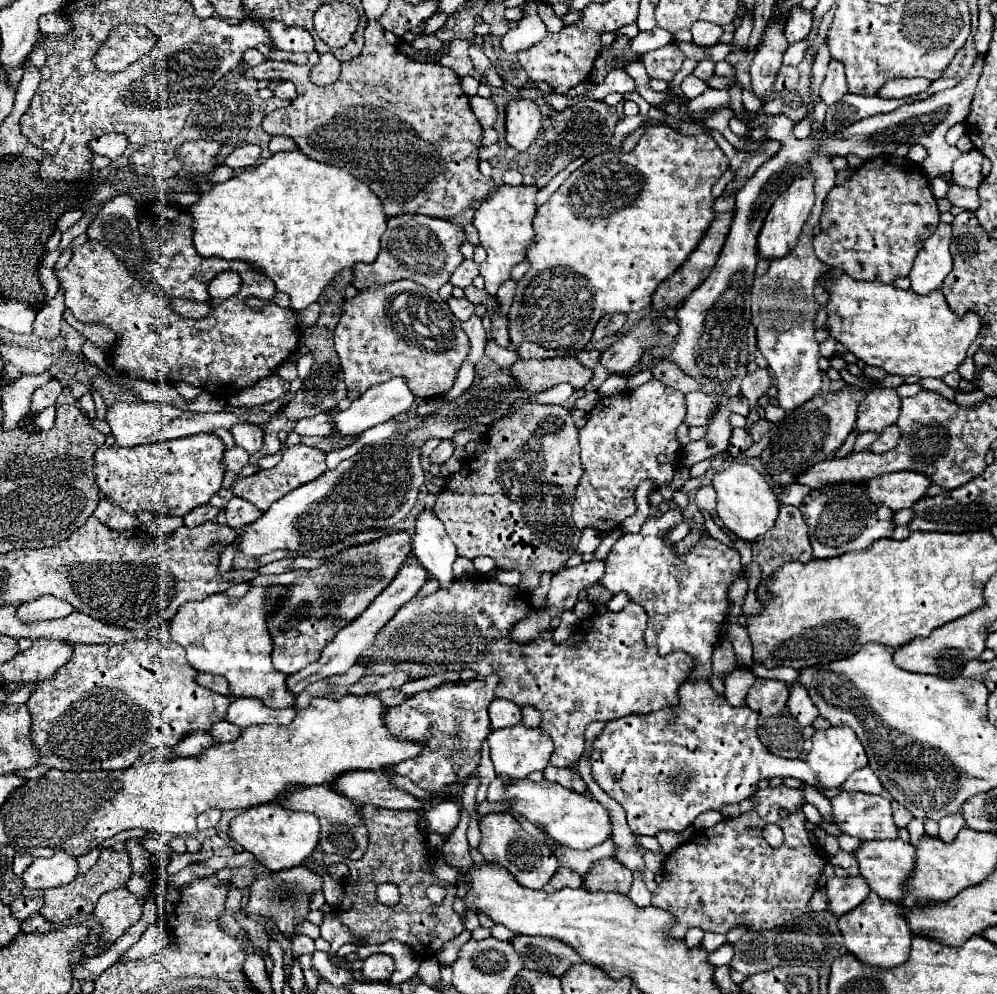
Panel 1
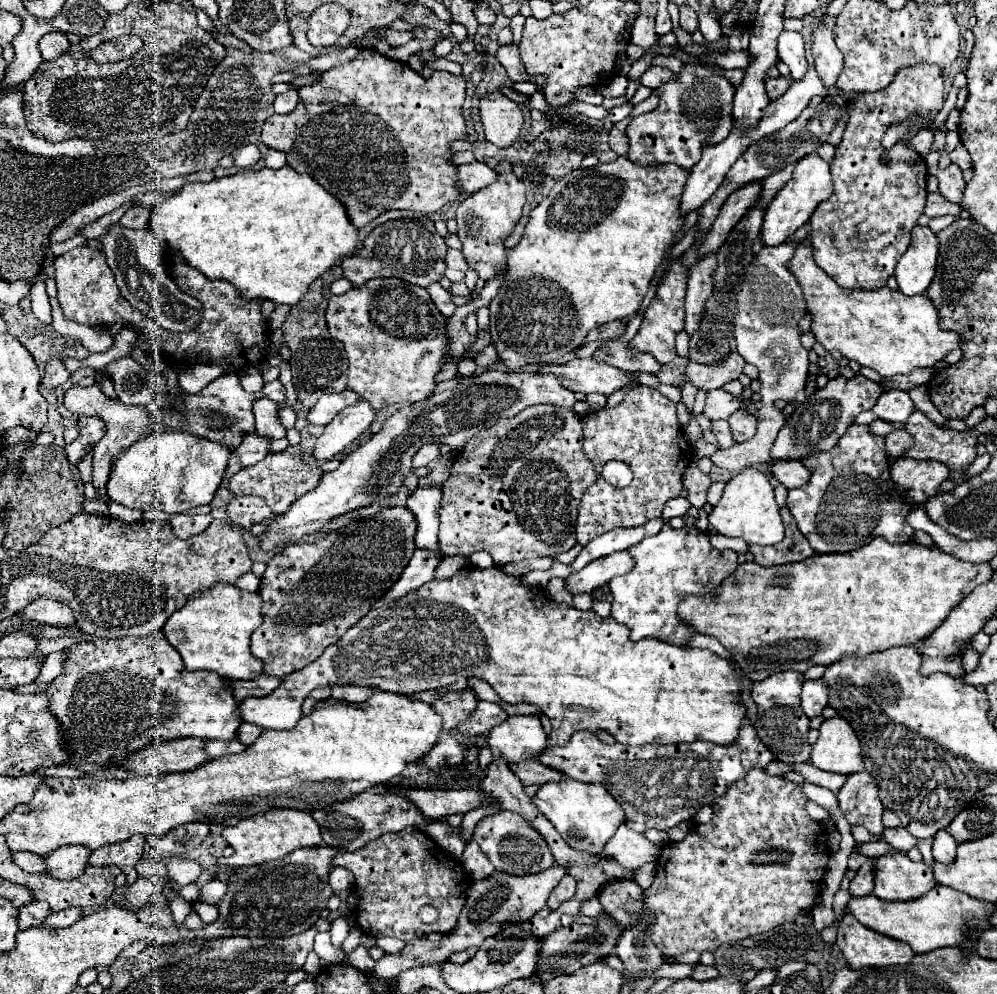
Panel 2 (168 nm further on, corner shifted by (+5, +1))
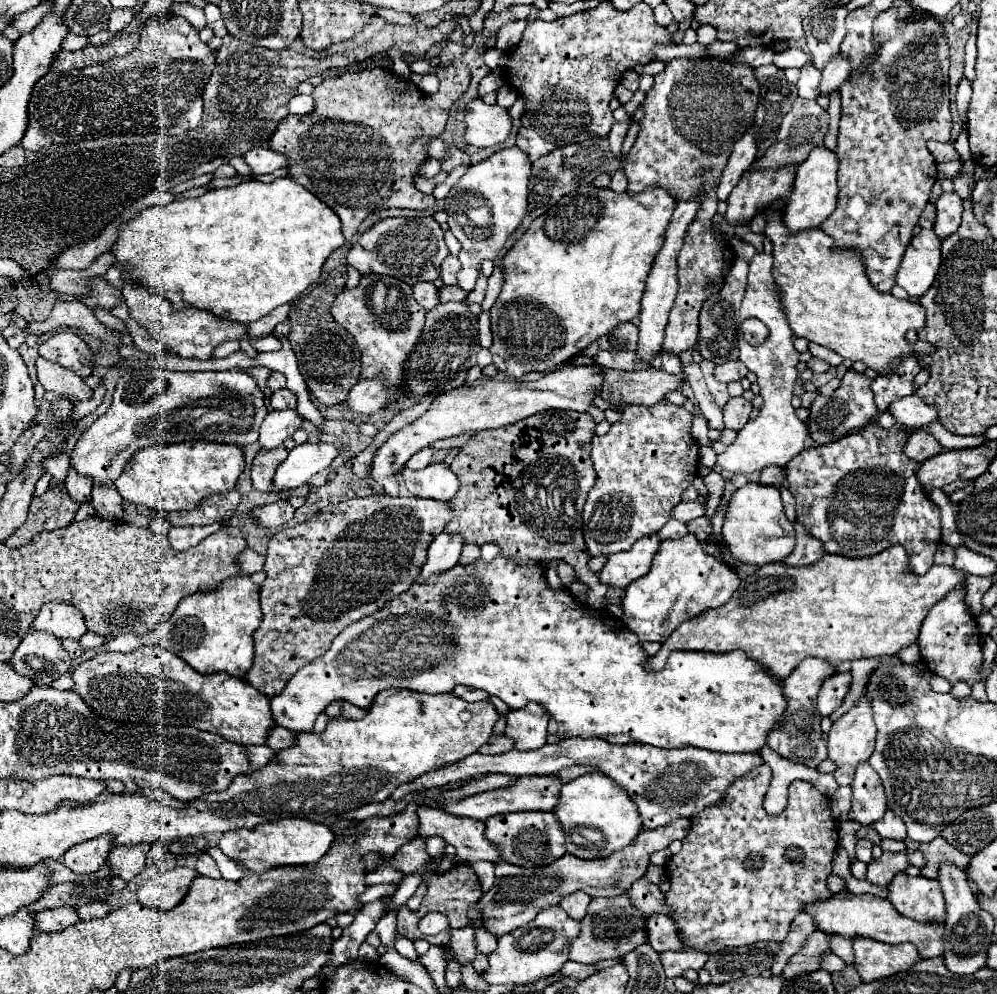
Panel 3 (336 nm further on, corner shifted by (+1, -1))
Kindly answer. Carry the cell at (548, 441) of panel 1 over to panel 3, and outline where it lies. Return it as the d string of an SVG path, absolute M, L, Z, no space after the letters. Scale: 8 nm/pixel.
M546 410L546 412L540 412L536 416L530 416L530 418L524 418L512 426L504 426L504 428L496 428L496 430L484 430L484 432L476 432L458 452L458 456L454 458L454 462L450 464L452 472L458 476L460 480L460 490L456 492L456 496L450 500L450 510L452 510L452 520L448 522L448 528L444 528L444 532L448 534L460 534L464 538L464 544L476 544L476 546L482 546L482 544L496 544L500 546L500 554L504 554L504 558L512 558L514 562L548 562L552 558L562 558L564 562L568 562L572 568L574 568L577 578L580 578L582 582L586 582L590 586L590 594L588 594L588 606L592 608L604 608L607 605L604 602L604 594L608 590L608 586L598 582L598 574L590 572L586 562L588 562L588 550L586 550L586 544L584 544L584 538L582 538L582 506L588 498L588 490L594 486L596 482L596 472L594 472L594 466L592 466L592 460L590 460L590 440L594 436L594 420L586 414L586 412L572 412L572 410Z

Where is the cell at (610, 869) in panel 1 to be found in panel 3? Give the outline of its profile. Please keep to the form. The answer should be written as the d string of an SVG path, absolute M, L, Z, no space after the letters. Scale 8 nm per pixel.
M648 914L646 930L648 930L648 944L652 944L654 950L660 950L660 952L682 950L680 934L676 932L676 926L672 924L672 920L668 916Z

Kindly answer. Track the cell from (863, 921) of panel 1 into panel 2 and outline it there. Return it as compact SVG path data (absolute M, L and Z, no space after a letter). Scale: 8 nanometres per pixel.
M848 914L838 924L836 944L852 970L908 964L914 958L914 952L906 942L898 942L864 928L854 916Z

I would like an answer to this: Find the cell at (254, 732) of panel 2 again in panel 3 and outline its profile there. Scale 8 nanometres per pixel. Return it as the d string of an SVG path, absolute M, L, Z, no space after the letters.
M274 726L274 728L268 732L268 738L266 738L266 746L274 748L274 750L292 746L292 742L294 742L294 732L284 730L284 728L280 728L280 726Z

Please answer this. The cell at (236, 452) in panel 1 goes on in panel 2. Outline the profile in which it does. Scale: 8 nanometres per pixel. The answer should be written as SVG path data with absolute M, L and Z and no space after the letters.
M248 434L248 436L244 436L244 442L234 452L238 454L242 466L252 466L268 456L270 438L258 436L258 434Z

